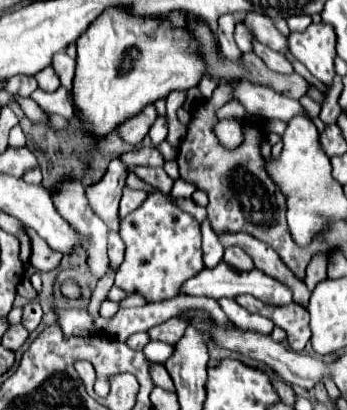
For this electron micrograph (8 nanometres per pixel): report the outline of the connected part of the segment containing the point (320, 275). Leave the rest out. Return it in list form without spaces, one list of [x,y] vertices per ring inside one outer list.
[[[317,256],[317,258],[313,258],[311,260],[311,264],[307,266],[307,276],[305,276],[305,286],[309,288],[309,290],[313,290],[313,286],[319,282],[319,280],[323,280],[323,278],[327,278],[327,268],[325,268],[325,260],[323,260],[323,256]]]

